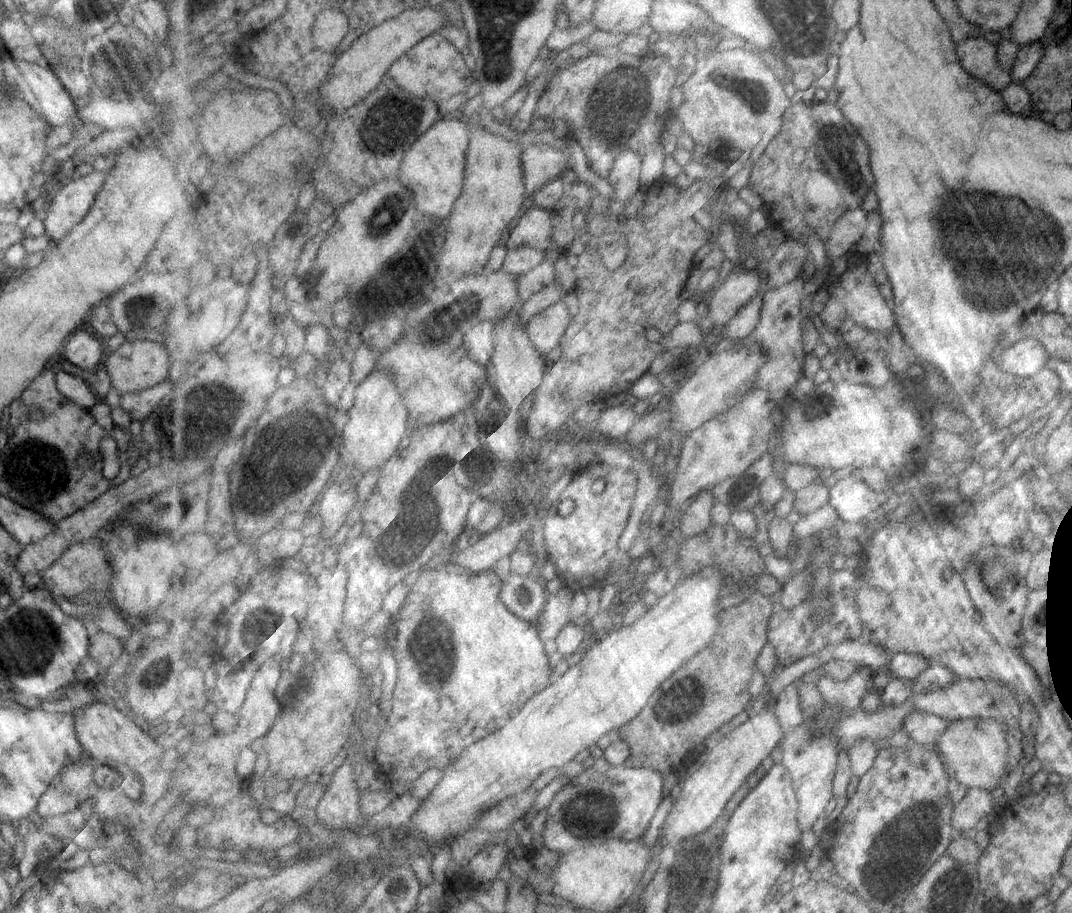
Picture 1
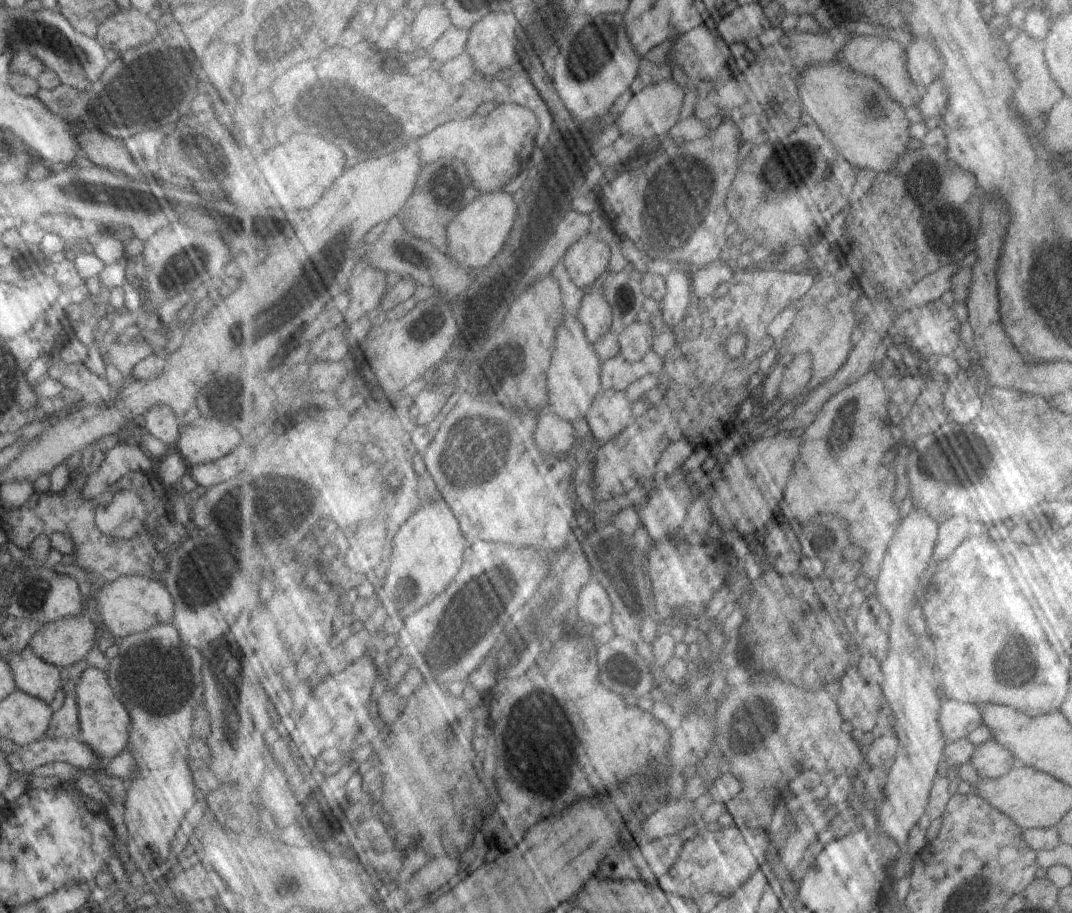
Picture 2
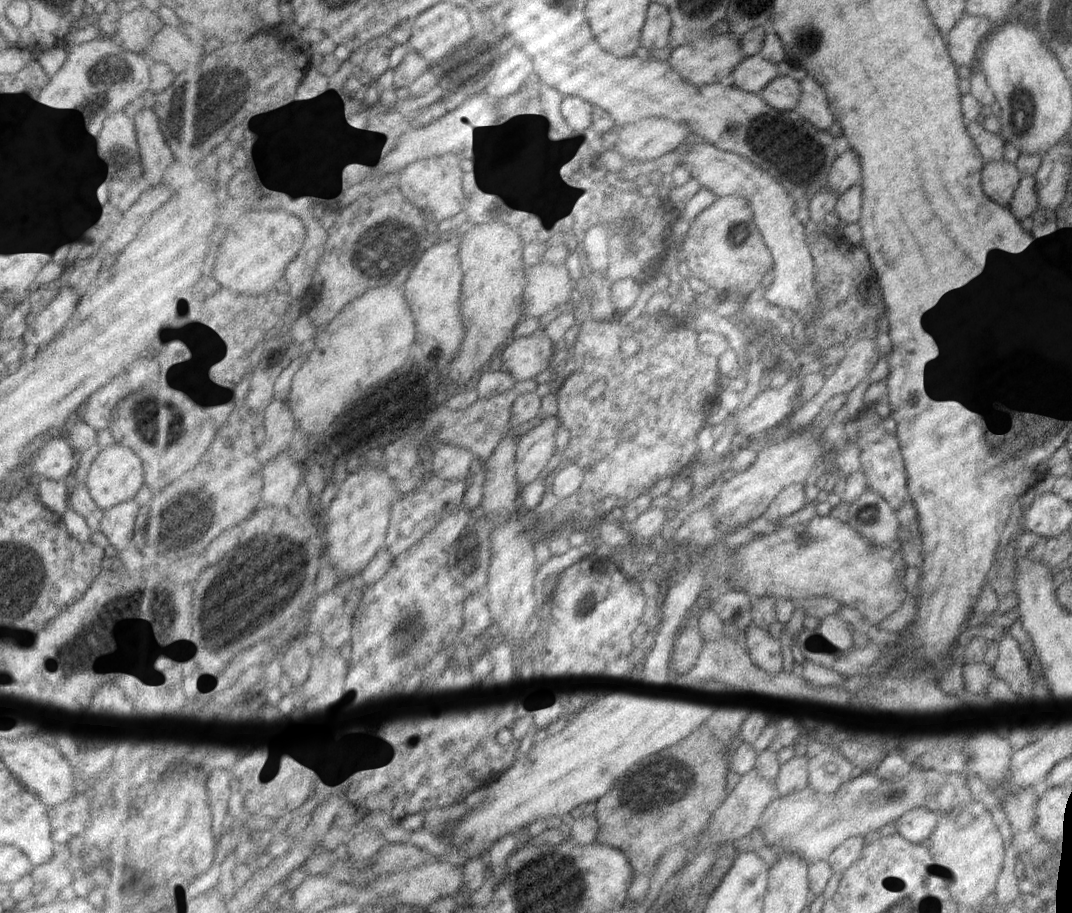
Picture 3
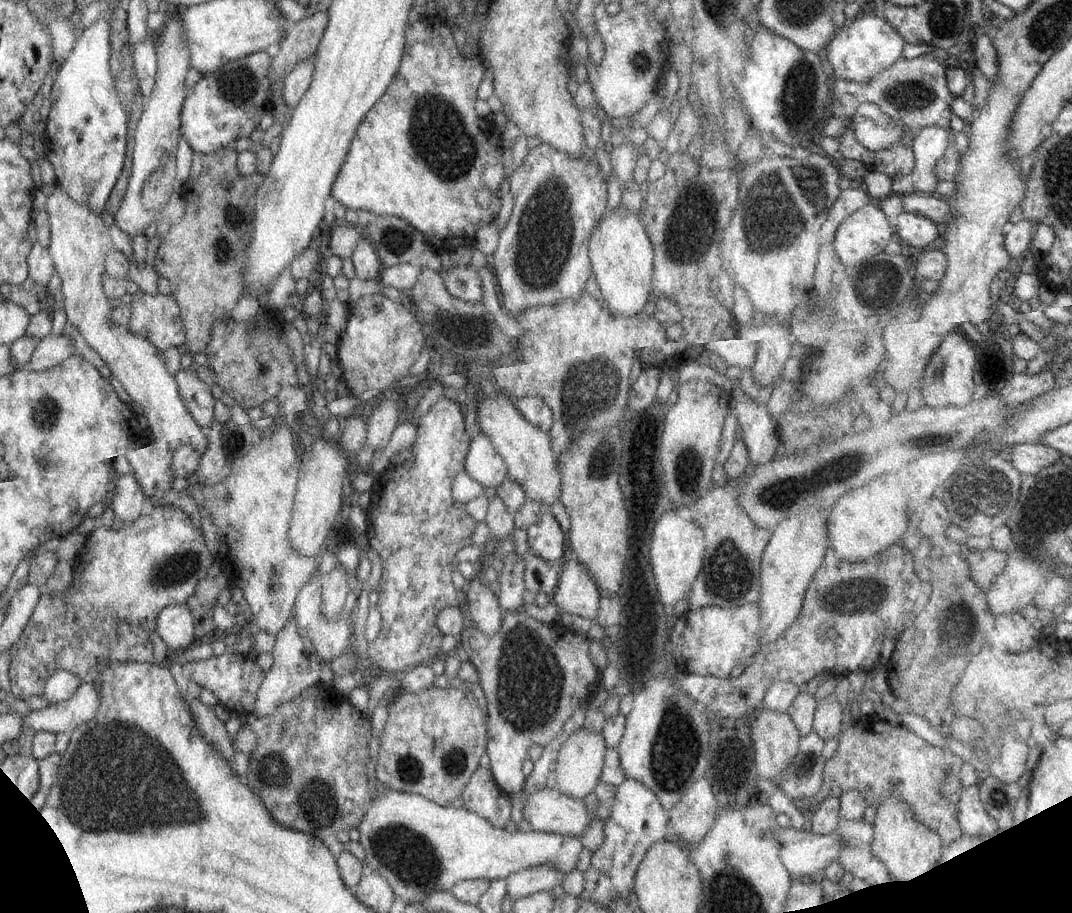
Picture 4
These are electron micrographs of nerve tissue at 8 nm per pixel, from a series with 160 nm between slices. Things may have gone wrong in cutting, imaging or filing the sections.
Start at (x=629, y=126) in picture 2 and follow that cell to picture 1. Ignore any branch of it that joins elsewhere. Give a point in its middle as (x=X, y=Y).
(x=626, y=5)

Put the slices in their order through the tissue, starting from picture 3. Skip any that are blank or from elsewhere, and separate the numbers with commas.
3, 1, 4, 2

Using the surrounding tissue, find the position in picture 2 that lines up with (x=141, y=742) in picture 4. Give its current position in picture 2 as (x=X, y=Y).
(x=1050, y=318)

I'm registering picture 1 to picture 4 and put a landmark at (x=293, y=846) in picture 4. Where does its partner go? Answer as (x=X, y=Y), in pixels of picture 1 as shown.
(x=871, y=110)

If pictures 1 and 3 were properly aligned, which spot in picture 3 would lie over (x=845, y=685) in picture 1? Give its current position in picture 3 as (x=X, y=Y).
(x=824, y=771)

